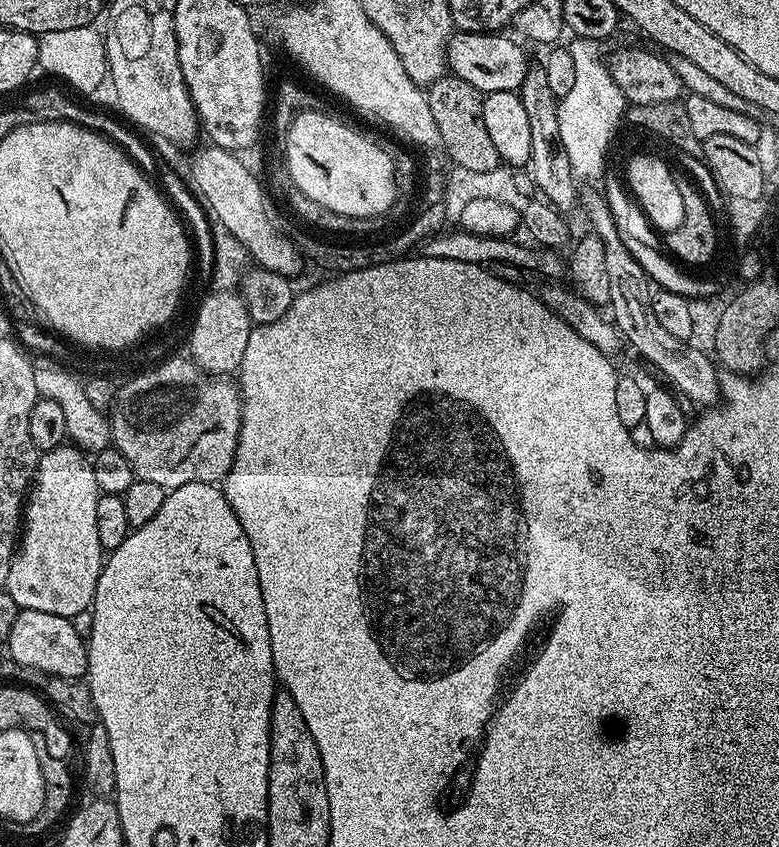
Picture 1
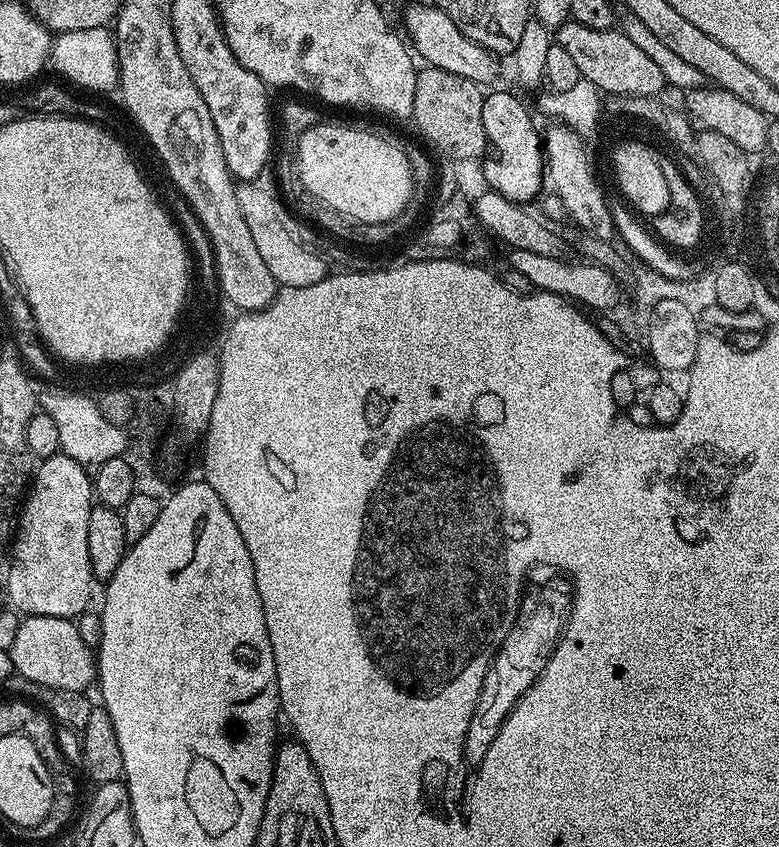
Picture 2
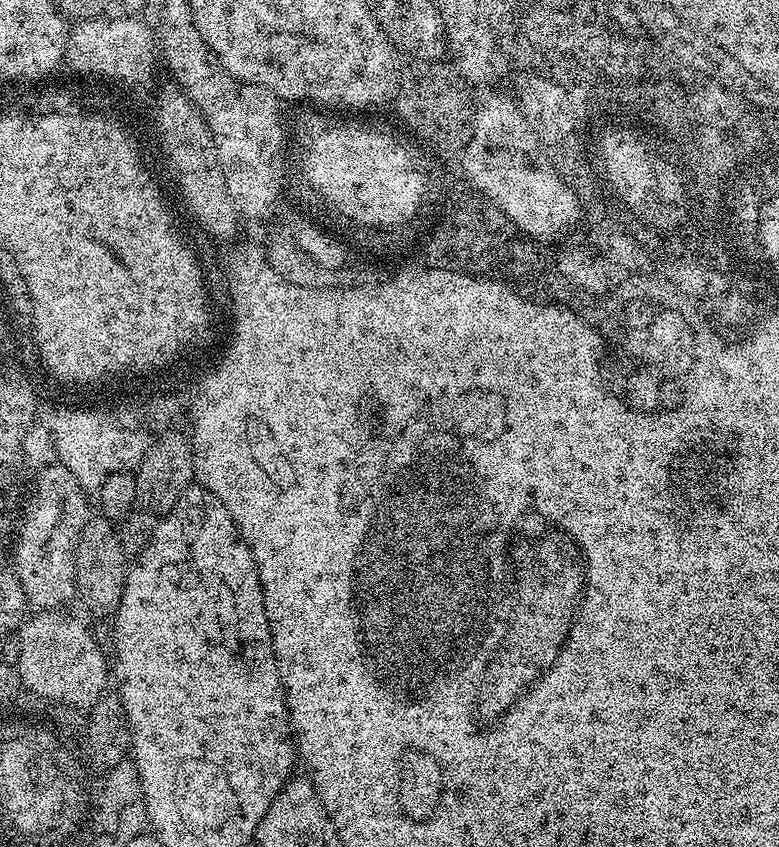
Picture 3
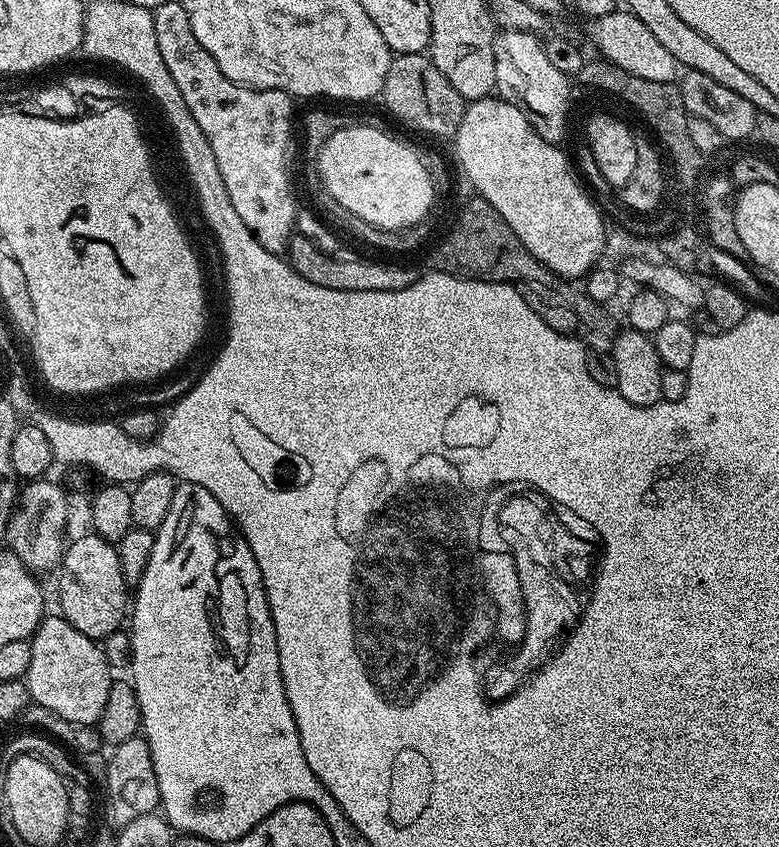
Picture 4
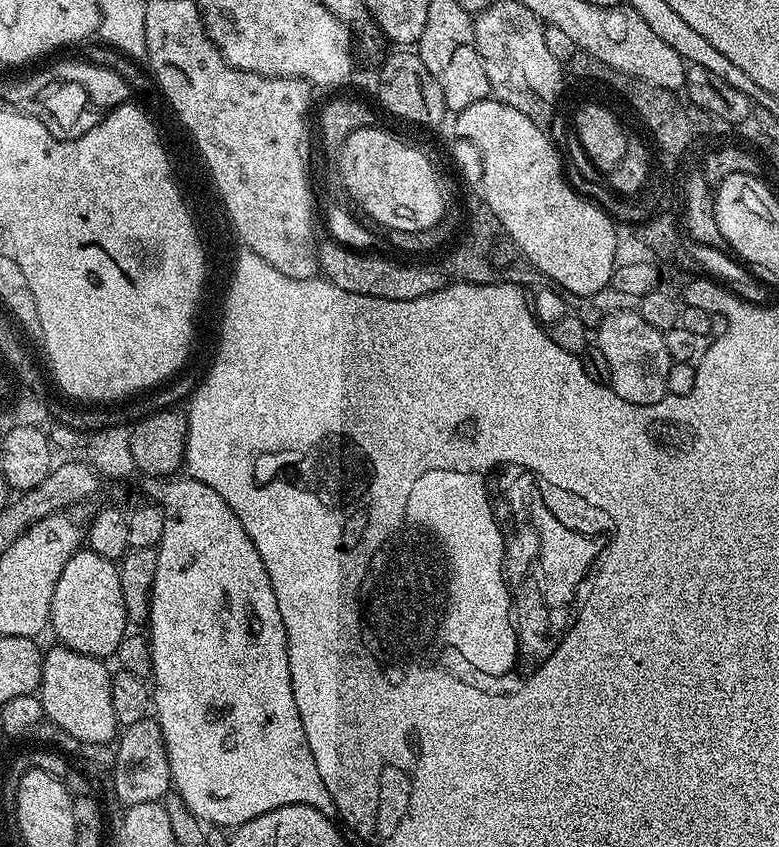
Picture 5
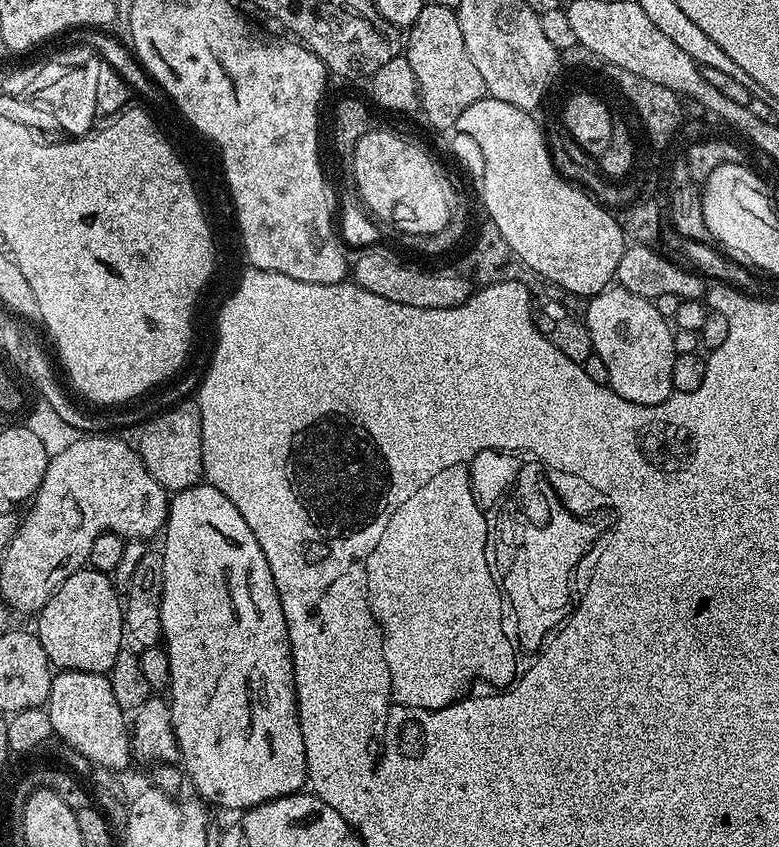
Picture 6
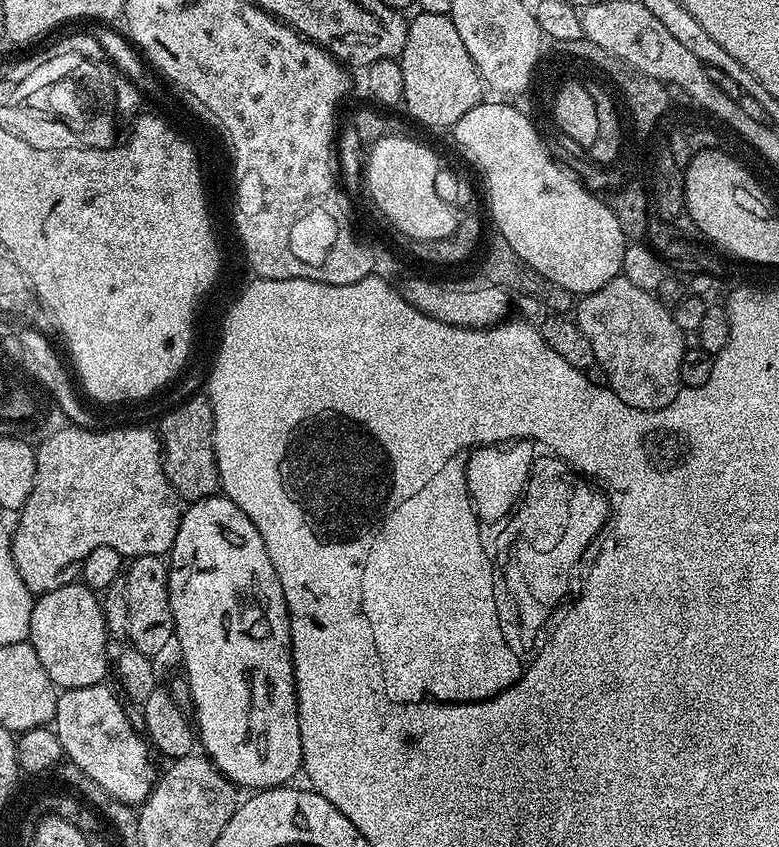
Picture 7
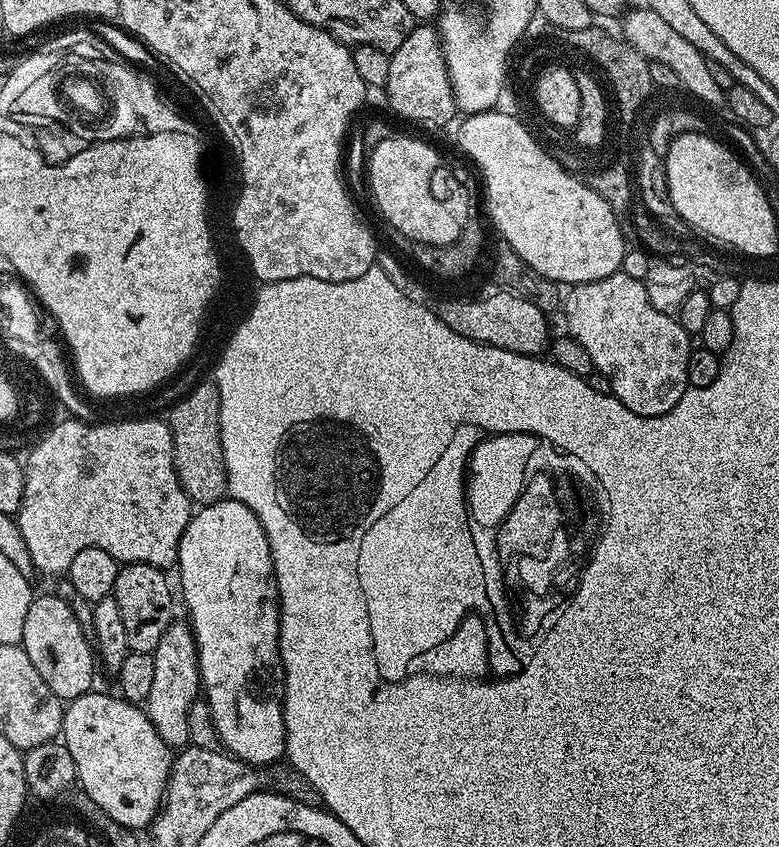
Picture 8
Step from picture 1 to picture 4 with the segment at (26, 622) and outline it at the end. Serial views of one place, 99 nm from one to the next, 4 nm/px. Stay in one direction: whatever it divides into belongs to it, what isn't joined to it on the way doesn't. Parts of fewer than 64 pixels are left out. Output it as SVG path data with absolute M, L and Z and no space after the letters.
M59 614L45 615L30 637L30 666L22 679L28 685L32 703L66 718L66 722L78 722L89 726L100 719L106 710L106 694L114 675L108 669L108 660L97 641L86 638L82 630L70 626Z

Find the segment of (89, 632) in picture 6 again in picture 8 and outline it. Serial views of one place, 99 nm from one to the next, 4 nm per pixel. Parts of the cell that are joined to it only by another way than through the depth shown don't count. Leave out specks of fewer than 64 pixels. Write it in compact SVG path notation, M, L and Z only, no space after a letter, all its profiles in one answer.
M37 595L30 602L30 610L26 610L26 622L22 622L22 647L42 682L54 690L61 702L93 691L98 657L86 628L85 632L75 610L60 596Z

